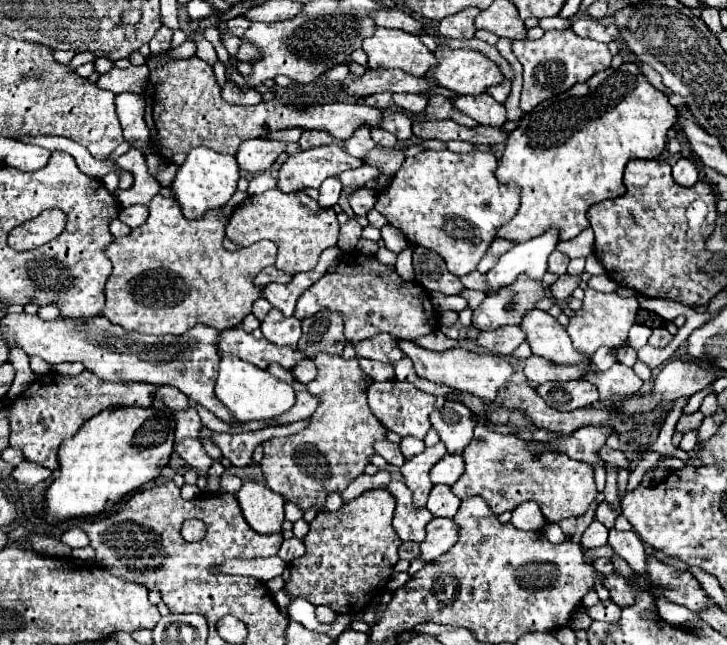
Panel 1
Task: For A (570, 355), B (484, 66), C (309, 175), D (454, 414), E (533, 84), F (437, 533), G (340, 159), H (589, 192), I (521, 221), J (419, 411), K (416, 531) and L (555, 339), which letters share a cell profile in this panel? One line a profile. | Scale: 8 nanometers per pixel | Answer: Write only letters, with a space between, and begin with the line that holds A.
A L
B
C G
D
E
F
H I
J
K

